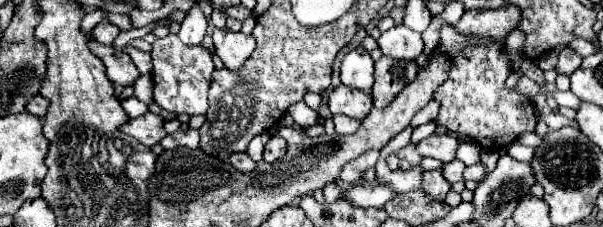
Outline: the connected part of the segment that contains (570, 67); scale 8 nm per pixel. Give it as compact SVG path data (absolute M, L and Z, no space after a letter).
M568 48L566 50L562 50L560 52L560 56L558 56L558 66L556 66L556 72L558 74L566 74L566 76L570 76L576 68L578 68L578 64L582 62L582 58L580 56L576 56L574 52L570 52Z

